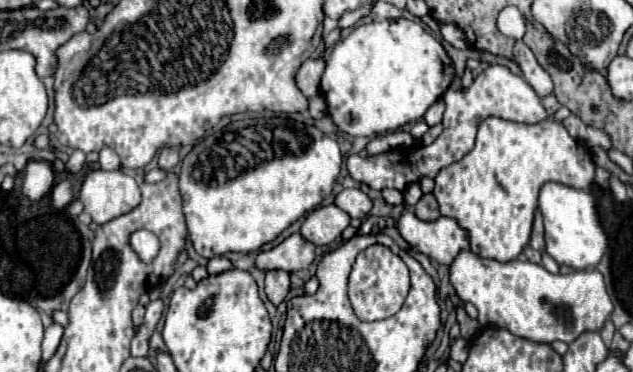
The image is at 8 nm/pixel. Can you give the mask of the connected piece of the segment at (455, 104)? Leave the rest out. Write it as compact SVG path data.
M490 65L488 69L484 69L474 83L470 85L468 91L452 91L448 89L444 93L444 103L446 103L446 113L444 113L444 121L442 127L444 131L440 133L440 137L432 143L432 145L422 145L422 147L412 147L406 151L390 151L390 153L382 153L382 155L374 155L374 157L360 157L360 155L350 155L346 165L348 165L348 173L354 181L366 183L372 189L398 189L404 191L408 185L416 183L420 177L432 177L446 165L456 163L458 159L462 159L468 151L472 151L474 147L474 139L476 139L476 129L480 125L482 119L486 117L500 117L506 121L516 121L516 123L540 123L548 117L548 113L544 111L540 97L536 95L536 91L518 75L514 75L508 67L504 65Z

